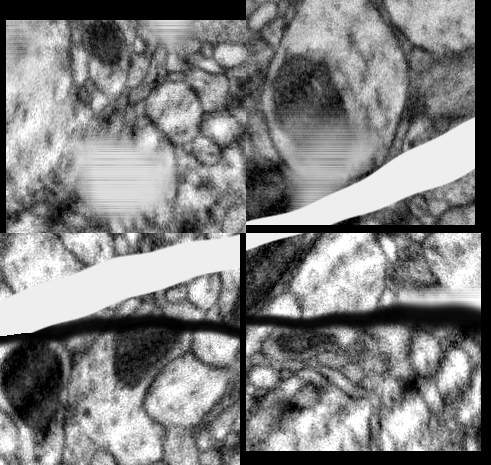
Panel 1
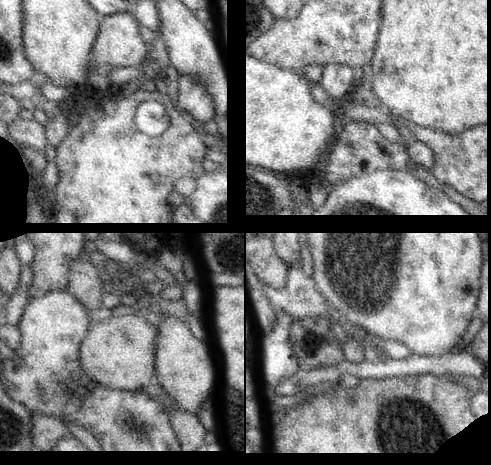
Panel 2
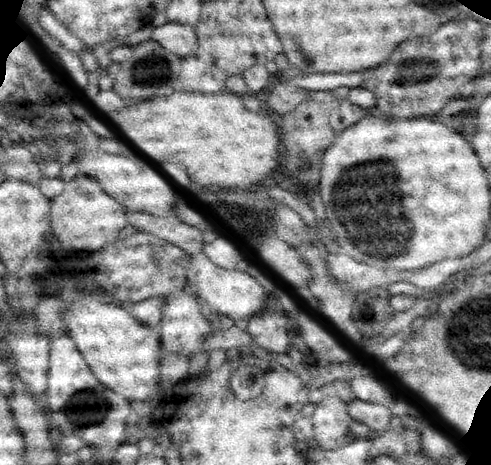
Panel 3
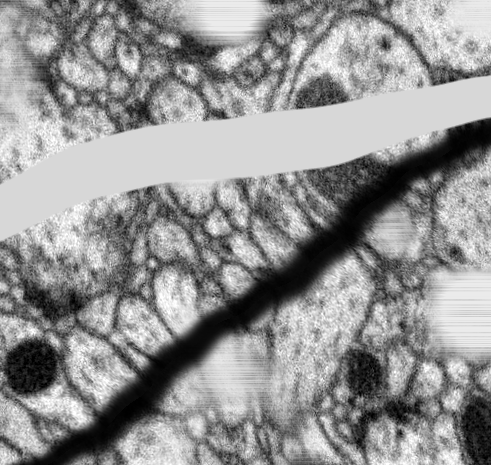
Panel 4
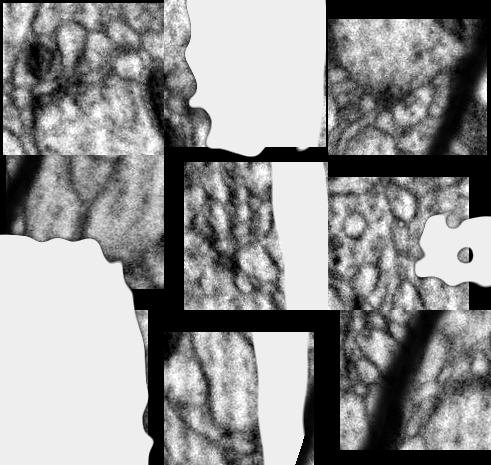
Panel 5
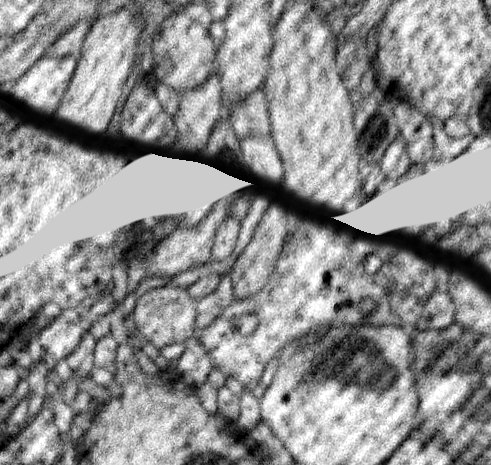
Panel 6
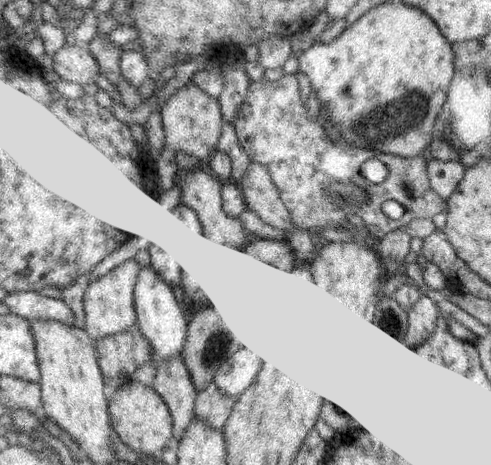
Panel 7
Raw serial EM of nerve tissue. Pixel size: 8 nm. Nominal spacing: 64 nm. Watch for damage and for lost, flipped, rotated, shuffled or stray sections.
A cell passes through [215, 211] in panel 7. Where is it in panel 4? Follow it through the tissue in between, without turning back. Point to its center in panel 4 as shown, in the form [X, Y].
[167, 241]

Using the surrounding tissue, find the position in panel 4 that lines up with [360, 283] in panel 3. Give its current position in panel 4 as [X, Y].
[268, 96]

